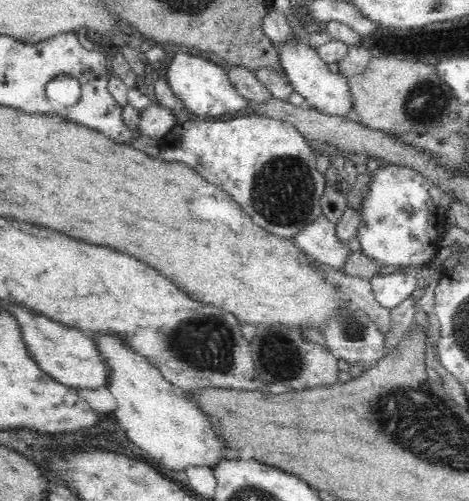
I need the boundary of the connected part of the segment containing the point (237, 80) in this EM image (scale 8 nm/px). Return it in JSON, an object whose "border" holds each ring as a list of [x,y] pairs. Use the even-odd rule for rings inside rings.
{"border":[[[230,65],[229,77],[239,91],[250,102],[265,104],[267,100],[273,98],[273,93],[267,88],[267,85],[256,77],[256,74],[244,65]]]}

